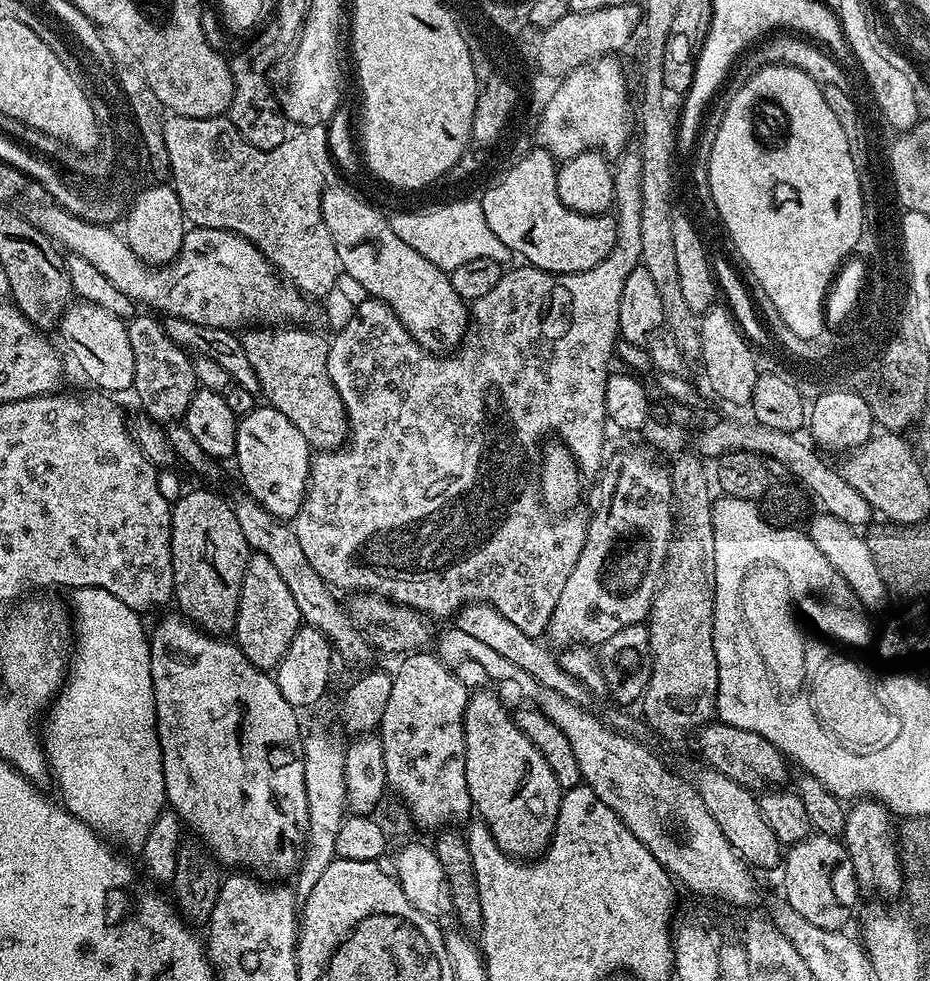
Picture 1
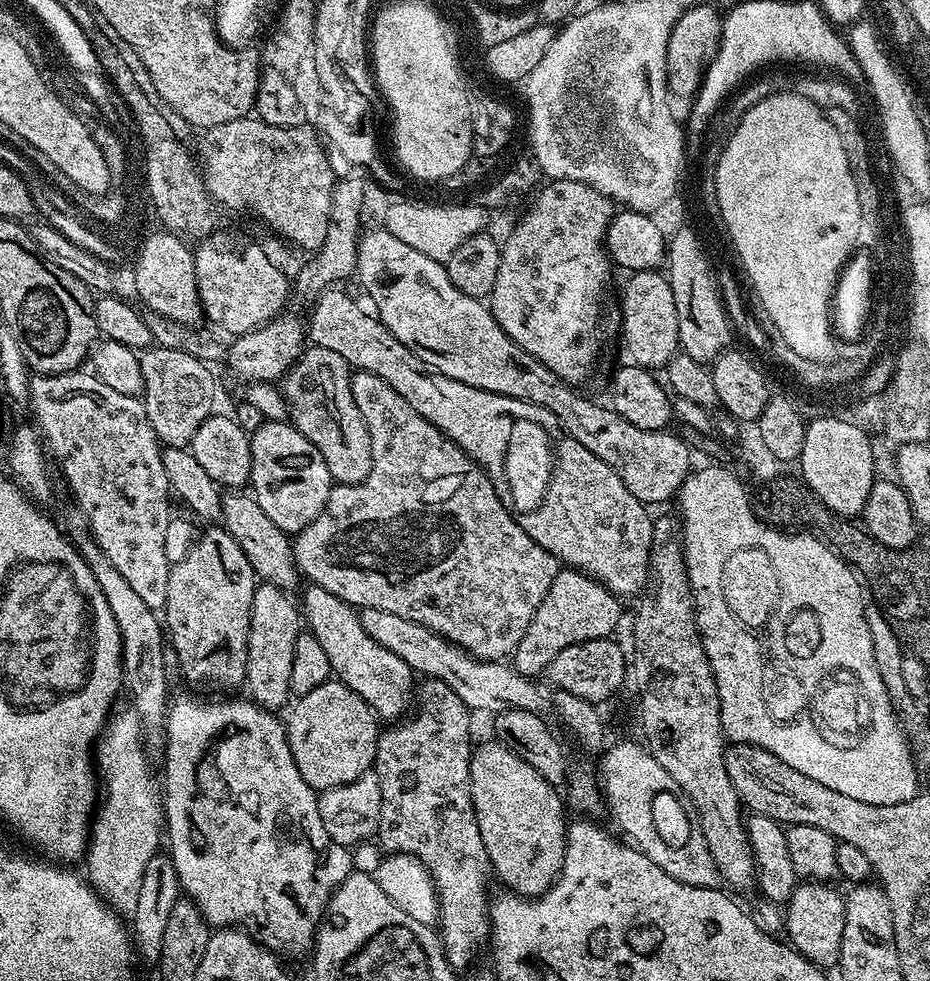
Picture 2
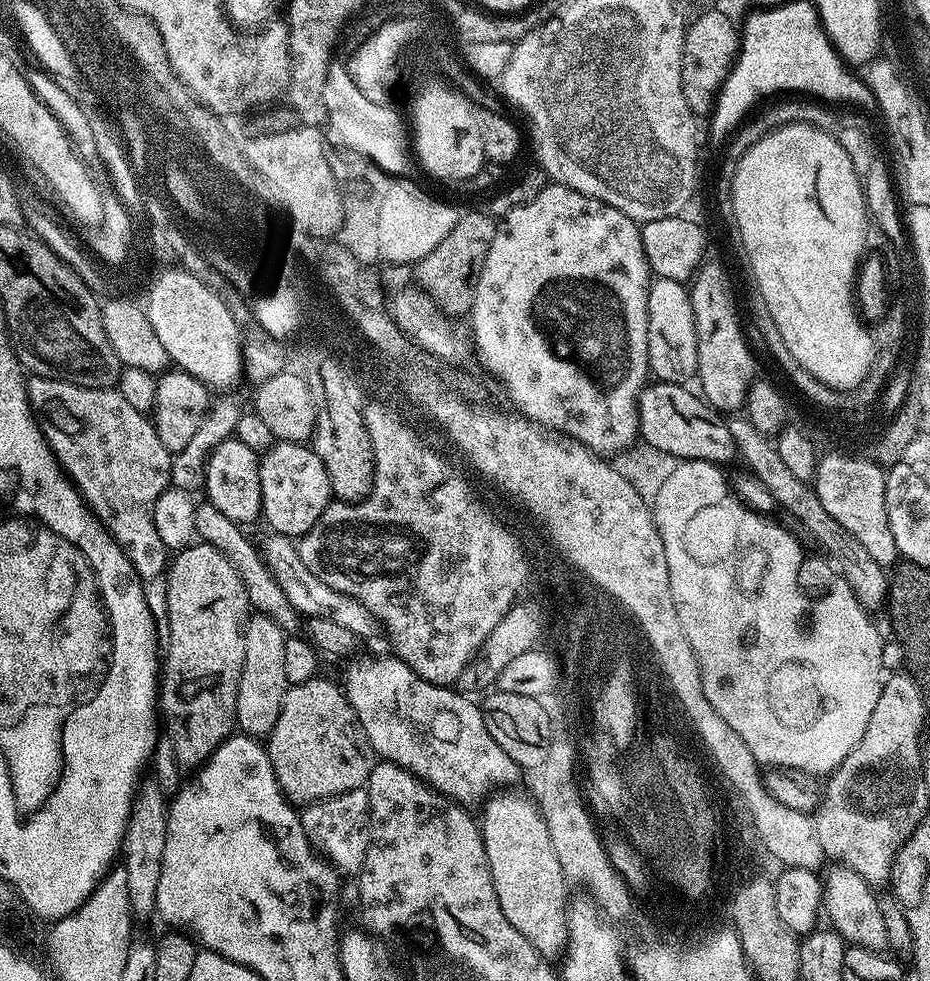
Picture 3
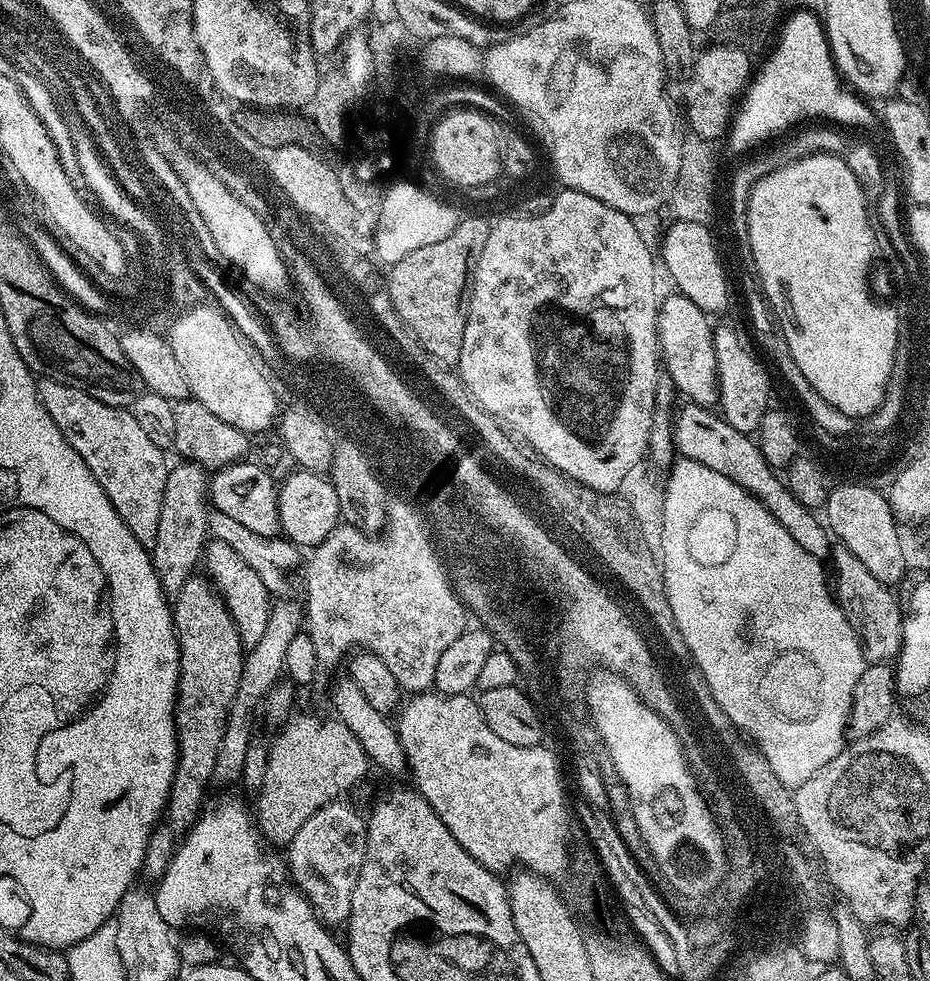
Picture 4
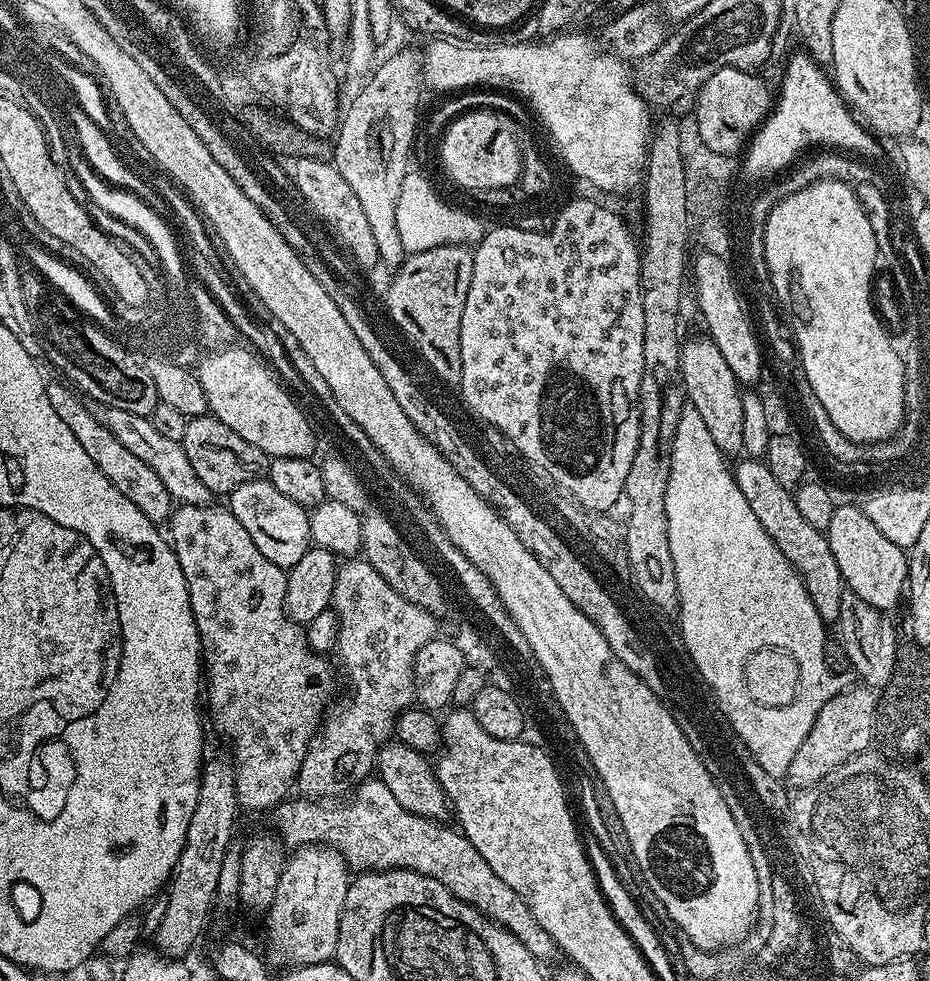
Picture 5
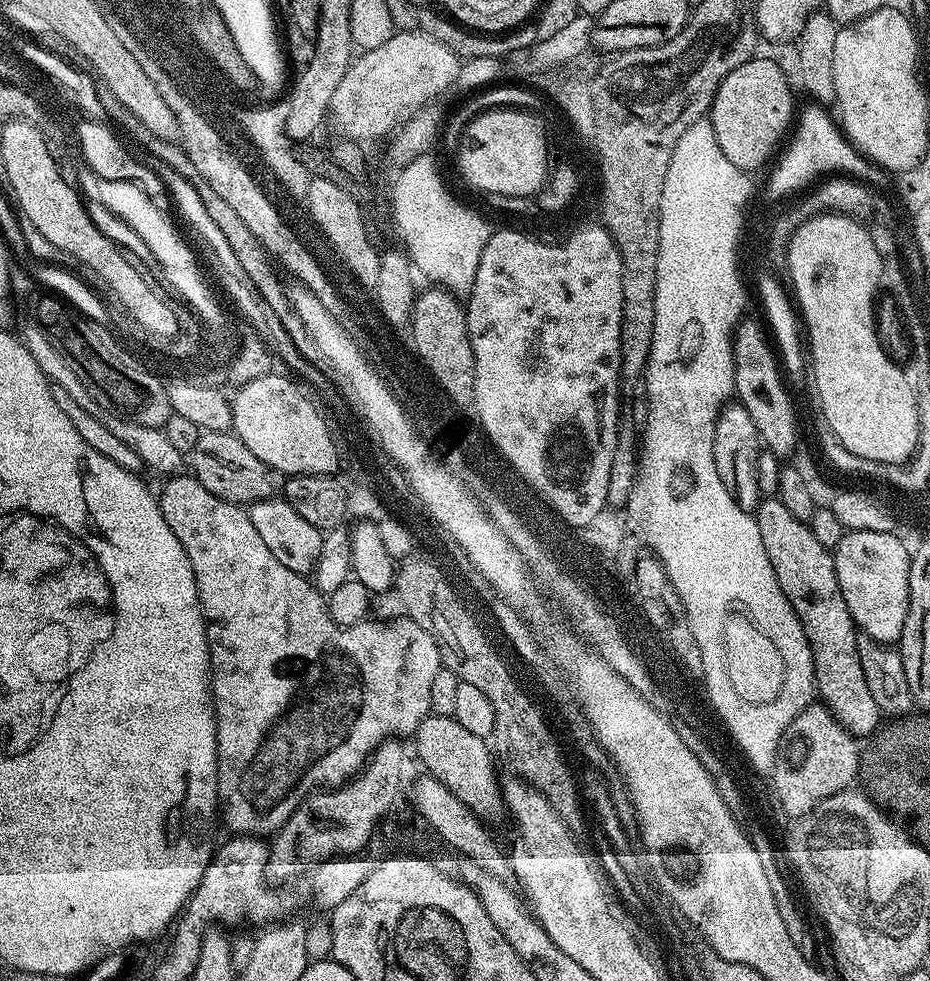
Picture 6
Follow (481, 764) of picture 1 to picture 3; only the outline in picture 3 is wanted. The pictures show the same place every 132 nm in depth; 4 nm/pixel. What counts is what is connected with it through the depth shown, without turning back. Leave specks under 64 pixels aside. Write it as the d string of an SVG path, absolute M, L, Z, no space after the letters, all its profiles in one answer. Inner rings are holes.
M496 790L483 801L484 820L479 821L480 836L484 840L486 858L490 866L490 874L494 882L494 894L498 894L498 906L502 906L502 914L506 914L506 922L518 930L538 950L541 956L559 957L568 947L568 896L569 881L562 870L562 862L558 862L558 854L554 854L554 842L550 842L550 830L542 818L536 801L531 795L523 796L516 790Z

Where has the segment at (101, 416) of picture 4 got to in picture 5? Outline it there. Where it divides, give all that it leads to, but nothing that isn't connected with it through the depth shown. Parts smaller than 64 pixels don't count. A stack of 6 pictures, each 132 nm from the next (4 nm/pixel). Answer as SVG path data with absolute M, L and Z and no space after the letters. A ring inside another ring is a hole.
M49 383L48 397L58 418L62 418L62 422L74 430L74 438L82 442L82 450L94 458L94 466L98 466L98 470L102 470L102 474L106 474L106 478L110 478L110 482L114 482L114 486L118 486L118 490L122 490L122 494L126 494L126 498L130 498L130 502L134 502L134 506L138 506L138 510L142 510L152 524L163 525L163 520L165 523L174 511L174 501L166 486L162 486L162 478L158 478L158 474L154 474L142 458L130 454L130 450L126 450L126 446L122 446L122 442L118 442L118 438L114 438L114 434L110 434L110 430L96 420L93 409L88 409L66 385Z

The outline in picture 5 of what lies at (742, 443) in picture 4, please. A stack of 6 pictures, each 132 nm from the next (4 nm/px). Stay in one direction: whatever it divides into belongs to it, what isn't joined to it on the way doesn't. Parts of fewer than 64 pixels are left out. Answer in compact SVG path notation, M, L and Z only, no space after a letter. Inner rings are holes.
M740 458L736 462L736 468L734 464L736 485L738 490L742 490L742 498L746 498L746 502L750 502L750 510L754 510L754 518L758 518L758 522L762 522L762 530L766 530L766 534L770 534L770 538L778 546L778 550L782 550L782 554L786 554L786 558L803 578L806 590L810 594L818 614L824 619L825 625L835 625L840 609L840 599L846 589L842 574L838 570L838 562L834 562L834 554L830 551L827 535L814 530L814 526L810 526L810 522L806 522L806 518L802 518L796 505L795 495L789 488L781 486L774 479L774 474L770 474L770 470L764 465L763 460Z

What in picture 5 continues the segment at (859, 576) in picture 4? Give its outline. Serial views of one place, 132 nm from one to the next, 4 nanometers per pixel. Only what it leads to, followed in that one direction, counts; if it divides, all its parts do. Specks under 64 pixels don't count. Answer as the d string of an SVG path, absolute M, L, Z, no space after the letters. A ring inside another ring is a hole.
M847 590L842 594L836 619L838 629L840 628L840 640L844 643L844 652L848 655L853 670L864 679L861 681L873 690L887 689L898 667L896 628L888 616L891 615L870 606L870 602L865 602L863 598L858 598L858 594Z

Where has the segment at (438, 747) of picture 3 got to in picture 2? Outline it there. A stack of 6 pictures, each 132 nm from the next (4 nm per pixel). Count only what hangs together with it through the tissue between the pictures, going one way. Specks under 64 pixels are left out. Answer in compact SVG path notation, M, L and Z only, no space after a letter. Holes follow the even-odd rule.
M315 586L306 588L303 589L302 616L307 631L312 632L314 638L318 638L322 650L326 650L335 679L360 695L381 721L395 722L401 719L414 700L412 668L406 666L406 662L402 662L398 654L390 654L386 646L378 646L378 642L374 642L374 638L366 634L357 609L345 597L335 596L330 594L330 590Z

